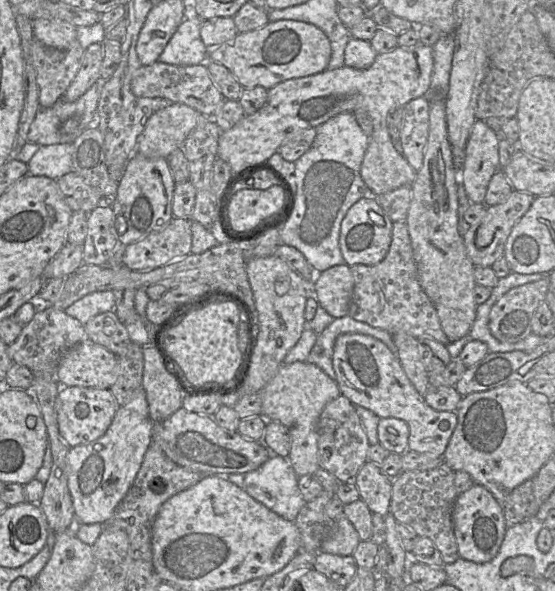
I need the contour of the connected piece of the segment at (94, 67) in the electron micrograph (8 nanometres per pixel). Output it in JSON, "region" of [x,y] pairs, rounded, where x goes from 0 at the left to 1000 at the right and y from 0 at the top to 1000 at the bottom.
{"region":[[[166,73],[150,91],[144,115],[132,137],[106,169],[132,173],[164,146],[180,139],[180,117],[186,102],[186,74]]]}

